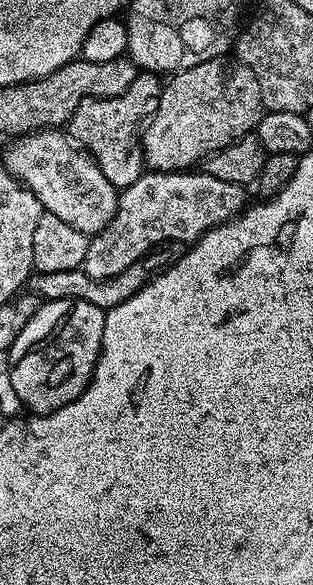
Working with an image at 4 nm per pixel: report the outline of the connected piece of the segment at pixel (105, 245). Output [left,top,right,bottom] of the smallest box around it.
[81,170,248,280]

